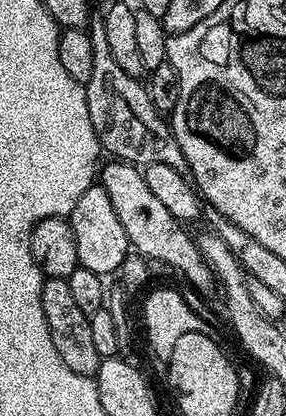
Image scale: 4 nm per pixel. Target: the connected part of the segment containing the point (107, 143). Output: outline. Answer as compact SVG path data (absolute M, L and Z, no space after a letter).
M90 20L88 35L94 48L94 70L91 79L85 82L87 111L91 115L91 127L99 139L102 150L110 158L130 165L144 167L155 163L167 163L175 171L188 174L189 164L175 139L170 122L151 103L148 88L138 79L127 75L115 61L108 46L104 20Z

